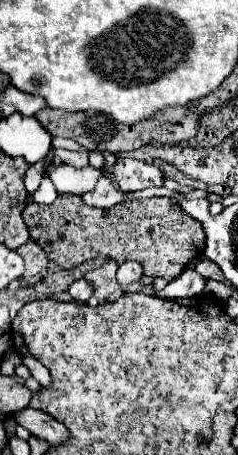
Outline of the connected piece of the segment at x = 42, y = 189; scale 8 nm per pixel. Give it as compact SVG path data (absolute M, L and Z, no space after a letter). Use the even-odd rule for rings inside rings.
M43 178L41 186L37 188L37 192L31 194L31 200L37 204L51 204L57 198L57 190L53 188L53 184L49 184L49 180Z

